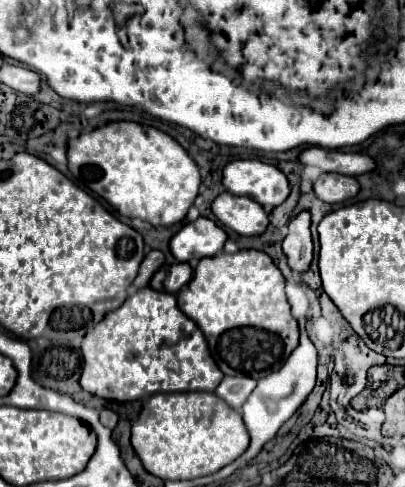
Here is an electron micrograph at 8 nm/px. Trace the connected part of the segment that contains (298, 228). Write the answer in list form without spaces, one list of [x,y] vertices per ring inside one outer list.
[[[300,213],[290,221],[290,233],[284,239],[284,253],[288,257],[288,265],[294,273],[306,273],[312,257],[314,257],[314,245],[310,235],[310,215]]]

